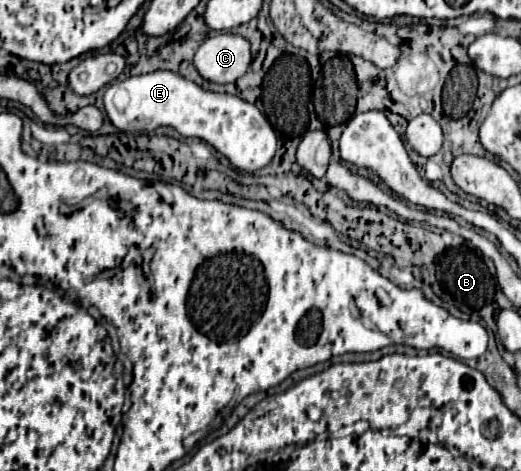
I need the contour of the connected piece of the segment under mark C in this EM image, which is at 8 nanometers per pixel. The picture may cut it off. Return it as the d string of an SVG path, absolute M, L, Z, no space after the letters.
M226 33L208 37L194 55L200 77L218 85L234 83L246 73L250 61L250 43L240 35Z

